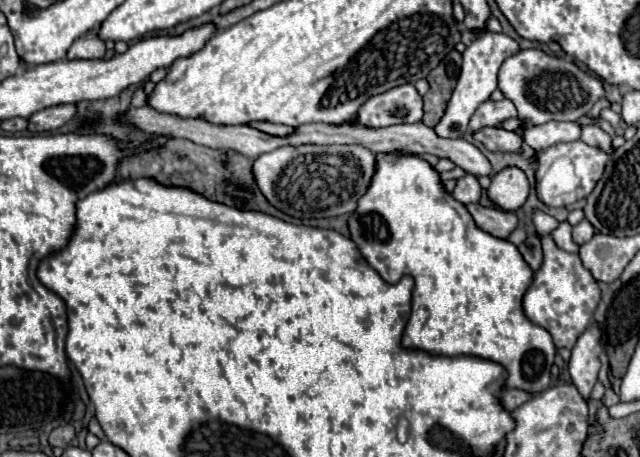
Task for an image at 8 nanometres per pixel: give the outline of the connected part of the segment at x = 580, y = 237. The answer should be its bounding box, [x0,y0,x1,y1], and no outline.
[572,218,594,244]

